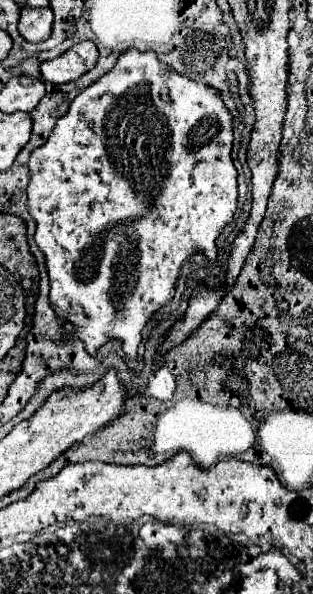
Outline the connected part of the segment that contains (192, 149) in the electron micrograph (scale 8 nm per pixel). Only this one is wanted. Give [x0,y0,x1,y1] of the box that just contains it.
[26,50,238,360]

